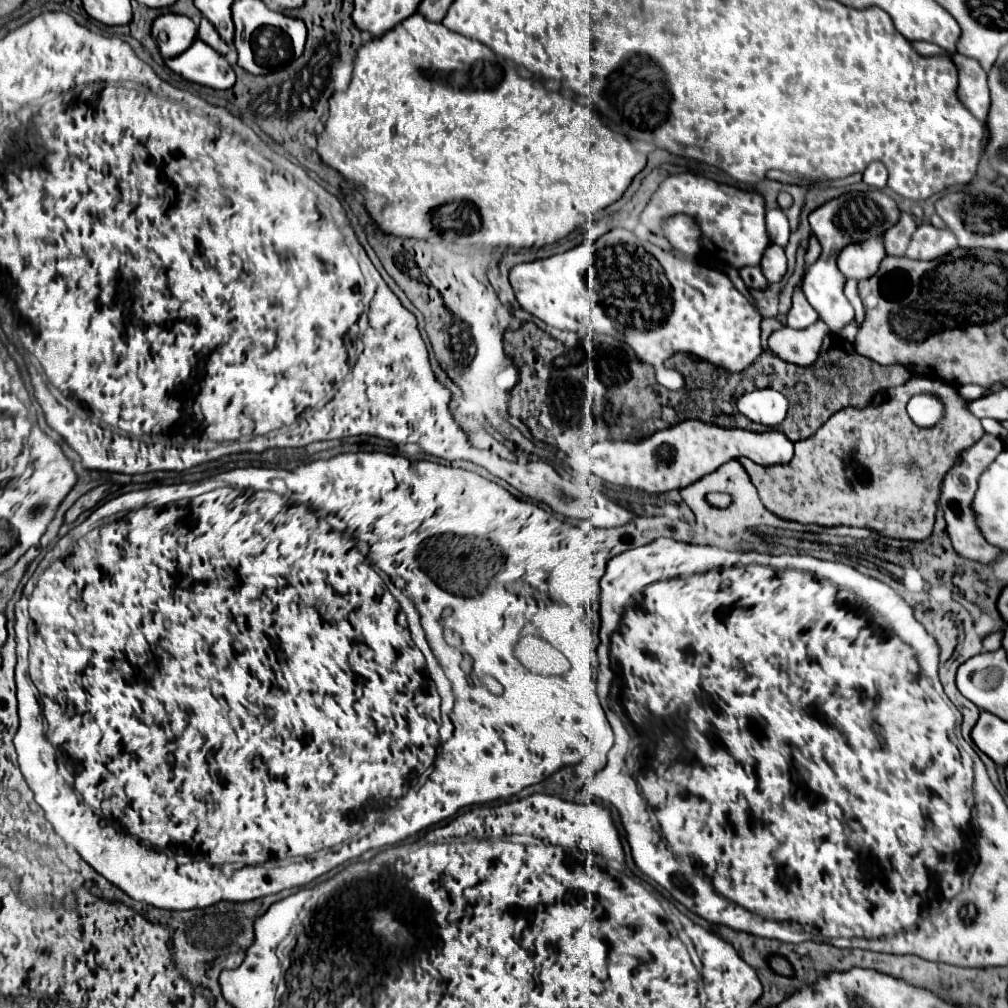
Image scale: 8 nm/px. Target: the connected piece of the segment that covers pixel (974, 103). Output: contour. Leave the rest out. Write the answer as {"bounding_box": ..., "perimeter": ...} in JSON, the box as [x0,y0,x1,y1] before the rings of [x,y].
{"bounding_box":[954,54,990,122],"perimeter":[[[954,54],[954,64],[960,76],[960,86],[958,86],[960,102],[980,122],[986,122],[988,110],[990,110],[990,92],[988,92],[988,80],[984,70],[976,60],[966,58],[962,54]]]}

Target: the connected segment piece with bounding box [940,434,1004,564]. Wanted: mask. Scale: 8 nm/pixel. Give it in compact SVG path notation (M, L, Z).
M984 434L980 438L980 442L976 442L970 450L966 450L960 458L960 462L948 472L948 476L944 478L944 486L942 486L942 496L940 496L940 504L942 504L942 510L944 510L944 516L946 516L946 522L948 522L948 532L950 532L950 540L956 548L956 552L964 558L970 558L970 560L978 560L978 562L984 562L984 564L990 564L992 560L998 558L1000 550L996 546L990 546L984 536L980 534L980 530L976 528L976 518L974 518L974 512L970 508L972 504L972 492L976 492L978 488L978 478L980 474L994 462L994 458L1004 450L1004 444L994 438L992 434Z

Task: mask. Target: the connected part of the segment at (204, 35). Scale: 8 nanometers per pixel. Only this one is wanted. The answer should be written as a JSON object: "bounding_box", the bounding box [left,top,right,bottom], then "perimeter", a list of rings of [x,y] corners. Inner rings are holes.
{"bounding_box":[198,18,228,56],"perimeter":[[[202,18],[202,22],[200,22],[200,28],[198,28],[198,38],[202,40],[202,42],[206,42],[208,46],[212,46],[216,52],[220,52],[222,56],[226,56],[228,54],[228,44],[220,38],[220,34],[214,30],[214,26],[206,20],[206,18]]]}

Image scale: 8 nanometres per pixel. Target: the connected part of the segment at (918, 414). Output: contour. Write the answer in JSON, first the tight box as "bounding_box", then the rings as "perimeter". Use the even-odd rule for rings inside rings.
{"bounding_box":[908,394,942,426],"perimeter":[[[916,394],[908,402],[908,414],[918,426],[934,426],[942,418],[942,402],[932,394]]]}

